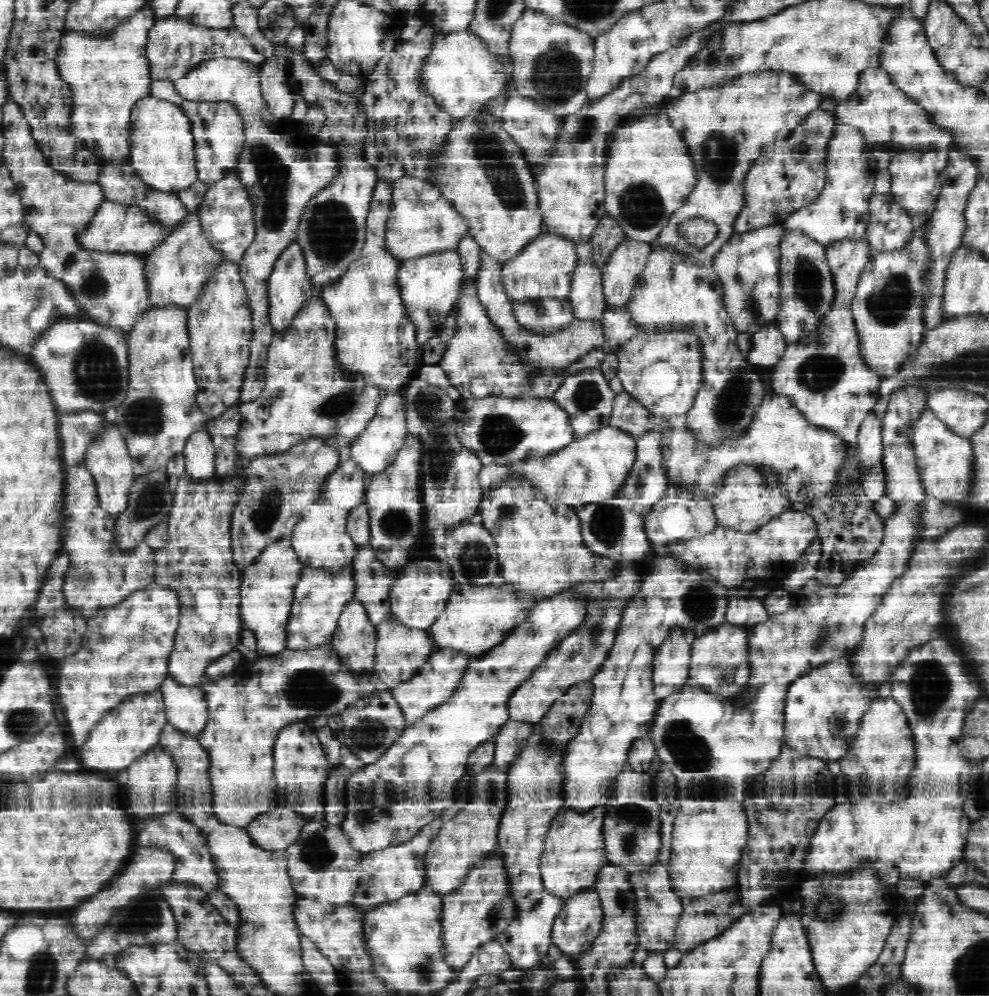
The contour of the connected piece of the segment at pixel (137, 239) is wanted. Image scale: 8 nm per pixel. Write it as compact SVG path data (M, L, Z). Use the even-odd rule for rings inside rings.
M104 200L92 215L89 223L85 225L84 230L78 235L78 242L85 250L143 257L156 248L167 236L168 232L165 232L157 222L151 222L141 208Z

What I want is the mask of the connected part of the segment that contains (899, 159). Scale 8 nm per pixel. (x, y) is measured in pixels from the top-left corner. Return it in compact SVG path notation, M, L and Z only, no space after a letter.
M892 150L888 170L891 172L891 195L912 218L928 213L928 210L937 203L941 188L947 182L949 150L912 150L912 152L898 152Z

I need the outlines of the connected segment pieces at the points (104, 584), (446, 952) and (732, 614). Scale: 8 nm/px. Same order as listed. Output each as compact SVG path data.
M82 462L66 468L66 498L64 498L64 528L62 528L62 540L70 554L72 566L68 570L68 582L64 586L66 602L70 606L92 606L92 608L107 607L118 604L131 592L140 591L154 583L155 554L156 549L148 546L145 542L130 552L108 552L108 544L112 544L112 528L114 528L114 515L108 513L100 506L97 487L92 473Z
M496 852L498 854L492 854L492 860L477 865L456 892L442 899L441 958L454 970L466 966L474 951L502 934L517 914L516 904L510 899L502 852Z
M756 595L728 597L724 613L726 623L748 628L769 617L764 608L764 600Z

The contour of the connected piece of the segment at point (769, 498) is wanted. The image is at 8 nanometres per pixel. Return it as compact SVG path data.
M741 465L732 468L732 471L728 472L718 487L719 490L716 495L710 500L717 524L734 528L734 530L742 530L742 532L747 533L754 532L792 506L791 500L784 497L775 474L768 467Z

